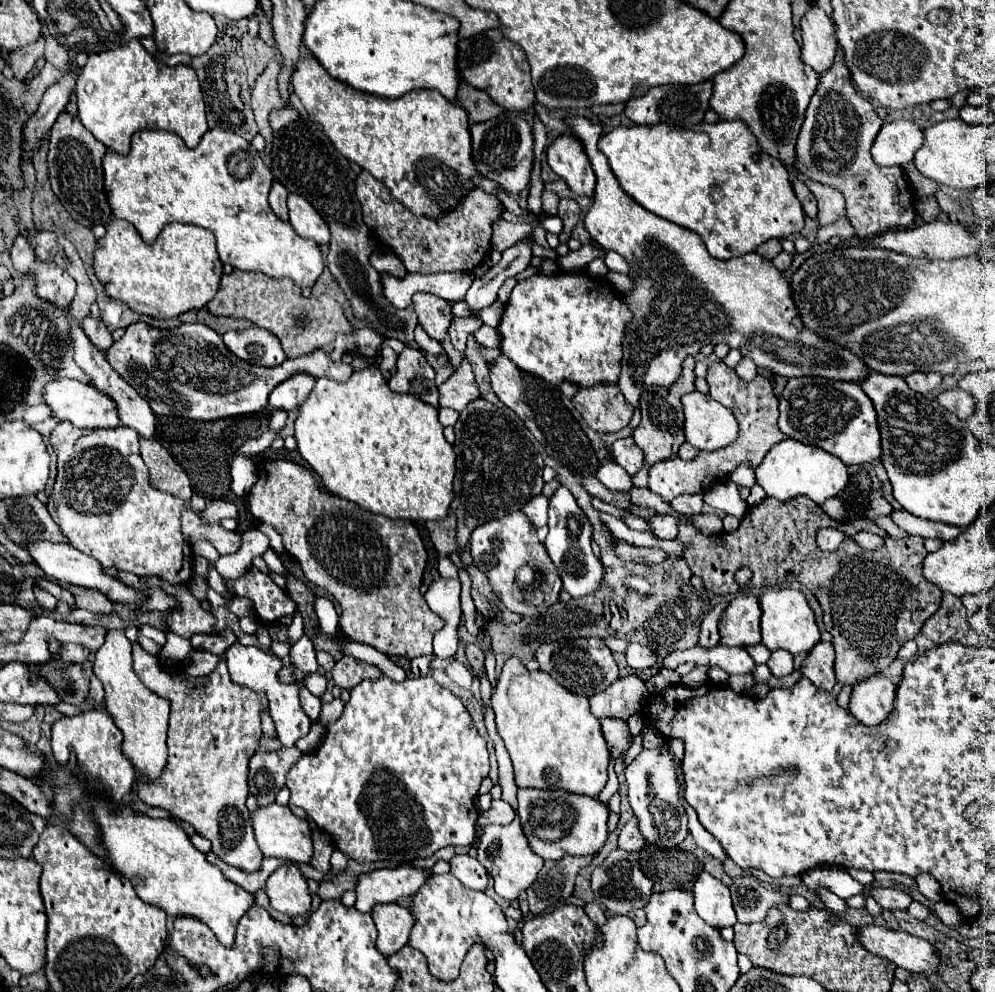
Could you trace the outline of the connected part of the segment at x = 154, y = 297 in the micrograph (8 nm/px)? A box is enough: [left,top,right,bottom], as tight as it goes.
[94,219,222,319]

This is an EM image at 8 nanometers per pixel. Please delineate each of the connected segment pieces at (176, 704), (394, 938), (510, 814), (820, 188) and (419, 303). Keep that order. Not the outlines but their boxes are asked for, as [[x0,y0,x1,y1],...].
[[132,641,268,871],[372,905,412,955],[478,799,516,827],[794,171,846,227],[412,293,452,343]]

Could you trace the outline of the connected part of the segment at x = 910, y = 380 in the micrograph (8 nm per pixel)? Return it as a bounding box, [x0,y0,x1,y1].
[904,373,942,395]

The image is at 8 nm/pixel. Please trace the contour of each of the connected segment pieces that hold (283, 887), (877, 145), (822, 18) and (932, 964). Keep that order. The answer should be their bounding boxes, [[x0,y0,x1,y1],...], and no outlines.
[[266,863,310,917],[872,119,922,167],[802,7,836,73],[858,925,940,975]]

